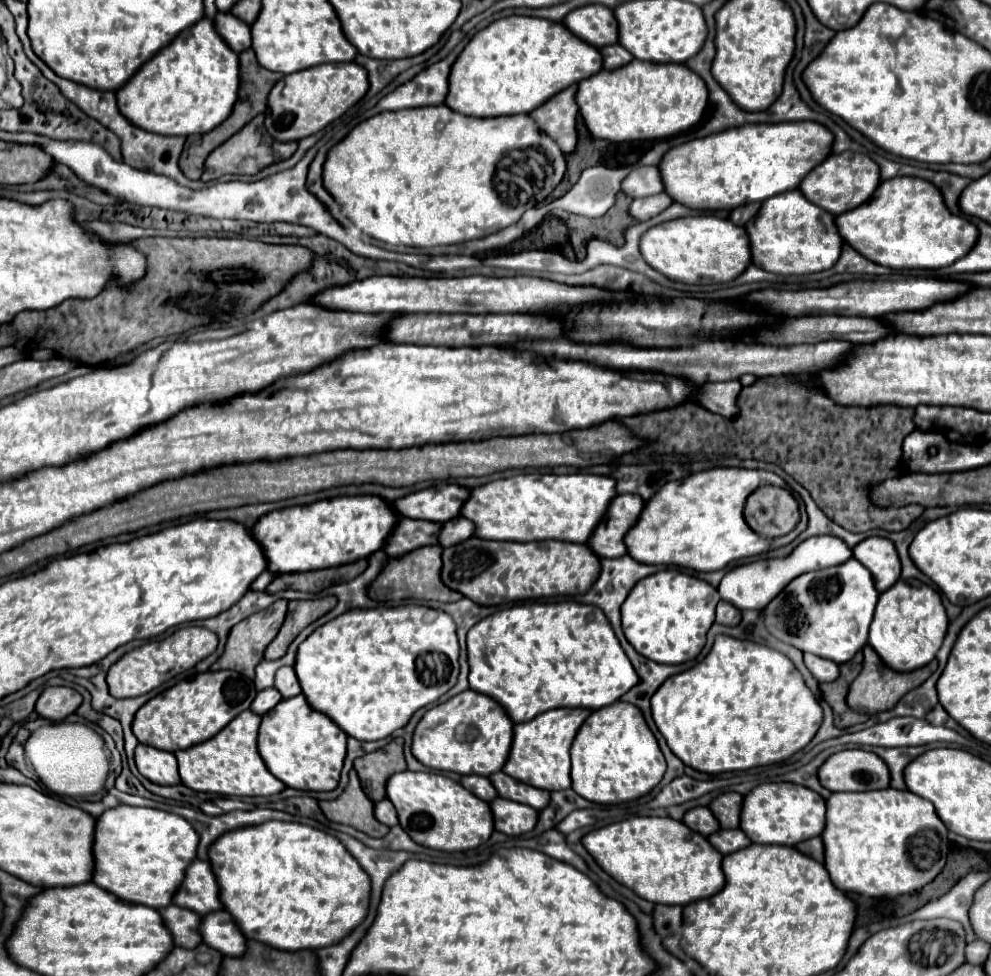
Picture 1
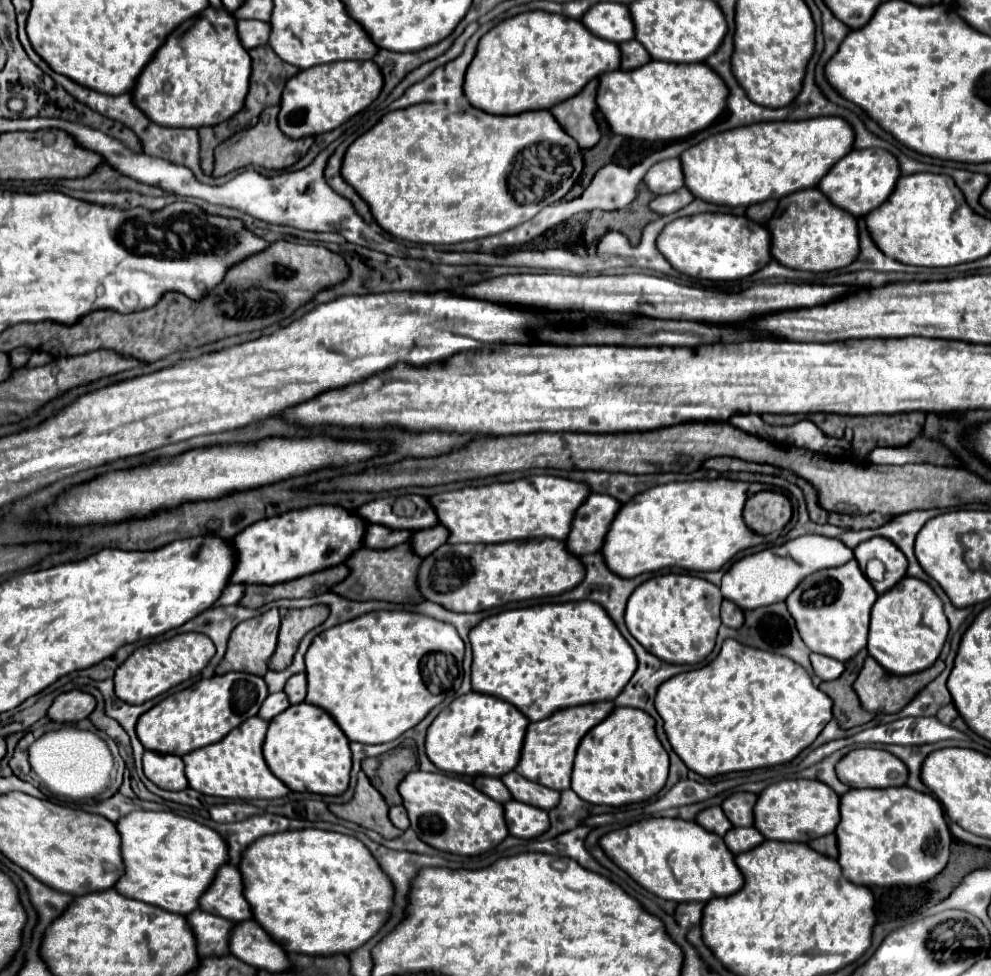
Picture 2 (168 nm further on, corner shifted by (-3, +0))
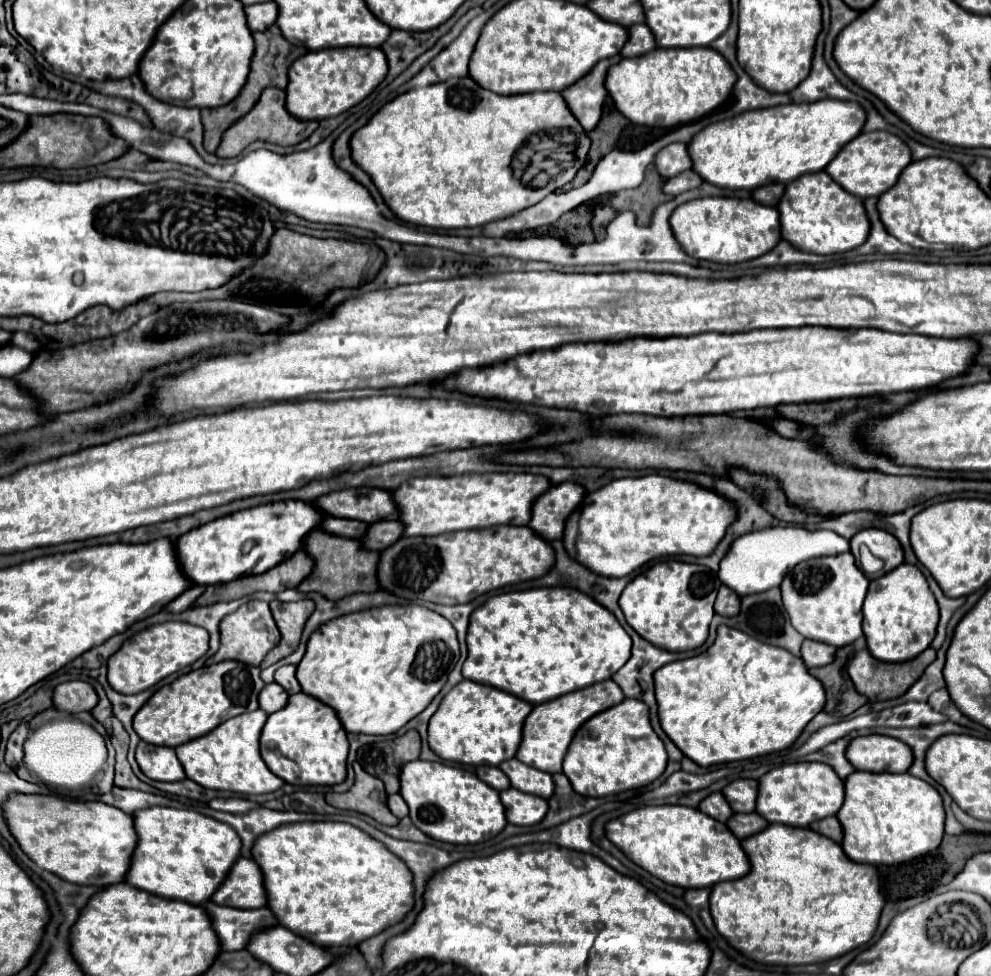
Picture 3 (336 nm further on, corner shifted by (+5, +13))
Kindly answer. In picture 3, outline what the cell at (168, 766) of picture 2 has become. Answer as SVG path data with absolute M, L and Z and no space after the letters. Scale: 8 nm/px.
M140 742L136 748L136 762L140 770L152 780L178 782L186 778L174 748L168 746L154 746L148 742Z

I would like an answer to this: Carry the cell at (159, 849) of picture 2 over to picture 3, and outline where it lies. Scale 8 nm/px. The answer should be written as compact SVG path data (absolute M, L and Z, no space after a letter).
M152 806L136 810L132 818L138 842L130 858L126 882L156 896L202 904L210 900L240 854L238 834L228 824L196 810Z

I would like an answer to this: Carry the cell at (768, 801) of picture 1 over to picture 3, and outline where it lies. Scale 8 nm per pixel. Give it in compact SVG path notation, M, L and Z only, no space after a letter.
M798 762L770 770L758 780L756 812L770 824L786 824L806 828L816 820L834 816L844 802L844 782L836 772L820 762Z

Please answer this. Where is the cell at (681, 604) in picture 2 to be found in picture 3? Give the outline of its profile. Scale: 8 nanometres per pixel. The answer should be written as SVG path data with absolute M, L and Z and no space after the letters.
M668 560L668 562L656 562L650 568L646 568L644 572L640 572L632 582L628 582L628 586L624 588L624 592L620 594L620 608L626 616L626 622L650 644L662 648L662 650L670 650L670 652L686 652L686 650L694 650L698 646L702 646L708 638L708 626L712 622L714 616L714 600L716 600L716 592L722 586L722 582L718 580L716 572L712 572L706 566L700 564L686 564L686 562L678 562L678 560Z

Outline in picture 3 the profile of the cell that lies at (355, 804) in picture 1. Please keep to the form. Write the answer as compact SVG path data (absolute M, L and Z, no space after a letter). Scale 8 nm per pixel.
M362 768L356 770L354 786L348 792L326 794L326 802L336 808L342 808L342 810L362 812L386 826L398 824L398 818L386 806L384 784L380 780L376 780L376 776L370 776L368 772L364 772Z

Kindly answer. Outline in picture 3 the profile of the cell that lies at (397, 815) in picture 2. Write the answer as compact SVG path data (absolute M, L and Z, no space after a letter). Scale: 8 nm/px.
M390 794L390 796L388 796L388 808L390 808L390 812L392 812L396 818L404 818L404 816L408 814L408 806L406 806L406 802L402 800L400 794Z

